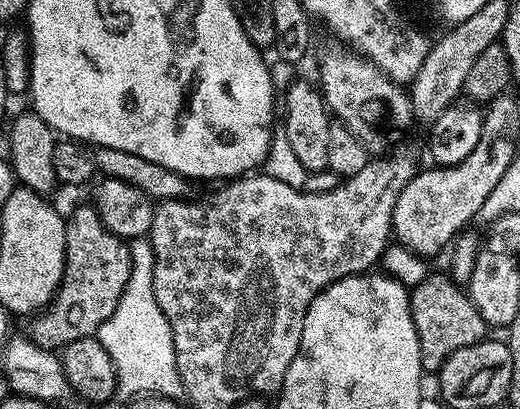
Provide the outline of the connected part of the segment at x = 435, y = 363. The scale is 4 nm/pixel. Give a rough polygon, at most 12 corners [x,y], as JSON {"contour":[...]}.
{"contour":[[447,272],[410,293],[420,368],[485,340],[477,302]]}

